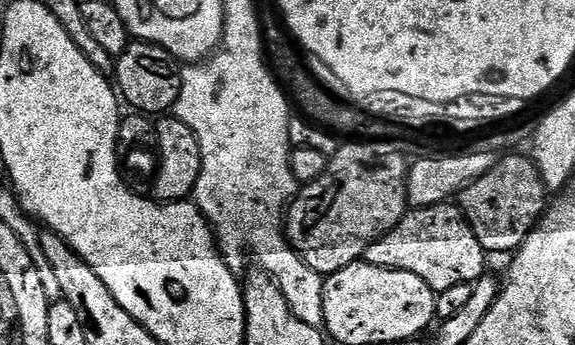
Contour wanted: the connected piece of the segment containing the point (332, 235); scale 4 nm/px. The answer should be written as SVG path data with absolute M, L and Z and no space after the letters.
M346 142L339 147L338 151L326 161L326 172L320 174L320 178L316 178L316 182L301 185L300 191L290 201L284 213L284 227L286 230L286 238L290 241L290 245L300 253L302 261L308 266L312 266L312 270L316 270L323 278L336 274L340 270L344 270L344 266L352 266L359 263L365 257L368 246L372 246L372 242L376 242L383 234L393 230L403 216L408 211L408 201L406 198L406 176L410 172L410 164L400 153L397 147L391 146L388 150L381 151L377 143L373 144L350 144L354 142Z

